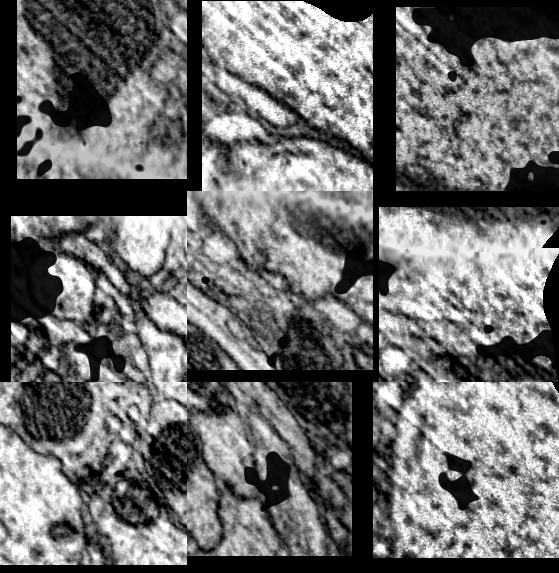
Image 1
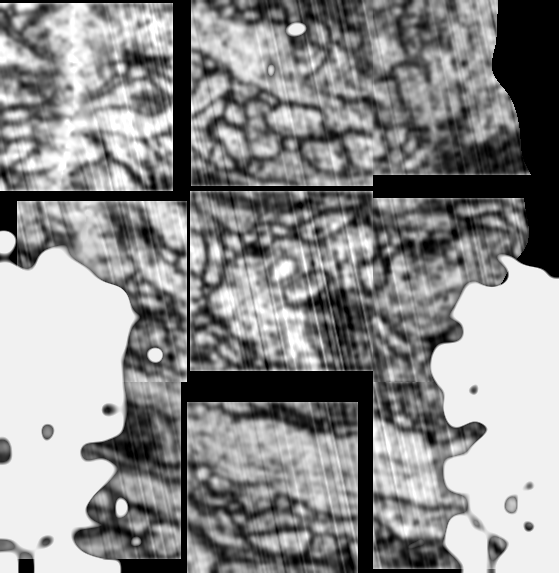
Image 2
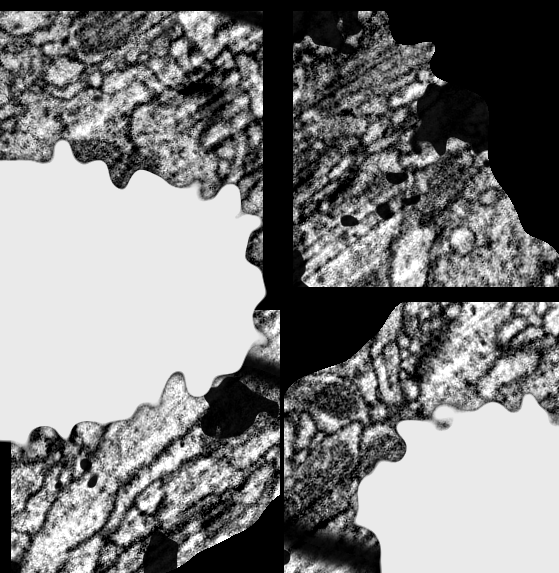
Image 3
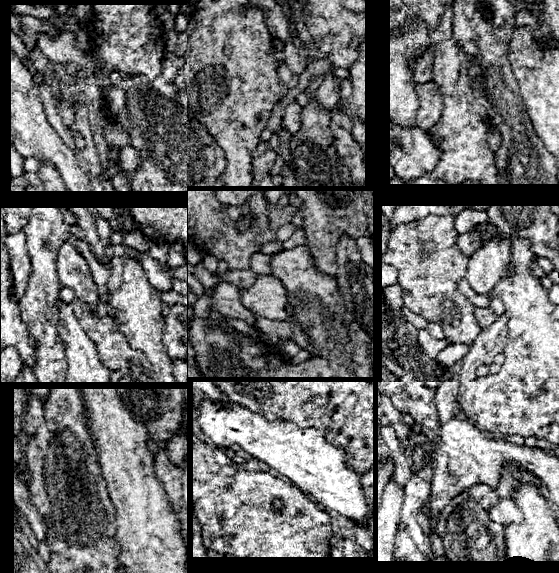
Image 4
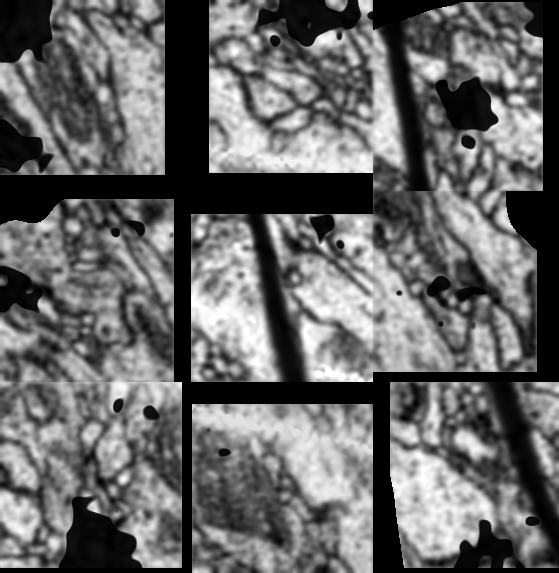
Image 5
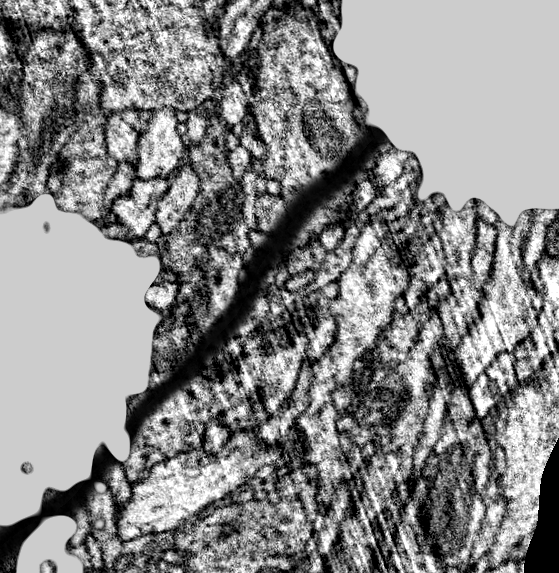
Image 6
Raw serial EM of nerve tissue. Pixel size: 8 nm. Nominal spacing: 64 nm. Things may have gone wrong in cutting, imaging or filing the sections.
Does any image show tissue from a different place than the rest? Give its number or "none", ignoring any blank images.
1

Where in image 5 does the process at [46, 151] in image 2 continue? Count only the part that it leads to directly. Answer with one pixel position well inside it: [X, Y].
[479, 183]

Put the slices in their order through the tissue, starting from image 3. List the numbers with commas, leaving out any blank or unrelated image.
3, 4, 6, 5, 2

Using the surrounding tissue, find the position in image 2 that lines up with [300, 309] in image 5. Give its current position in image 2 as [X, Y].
[120, 156]

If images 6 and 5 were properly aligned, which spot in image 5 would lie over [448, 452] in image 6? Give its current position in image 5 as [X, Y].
[71, 137]

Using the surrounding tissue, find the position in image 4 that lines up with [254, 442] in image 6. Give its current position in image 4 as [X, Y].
[248, 418]

